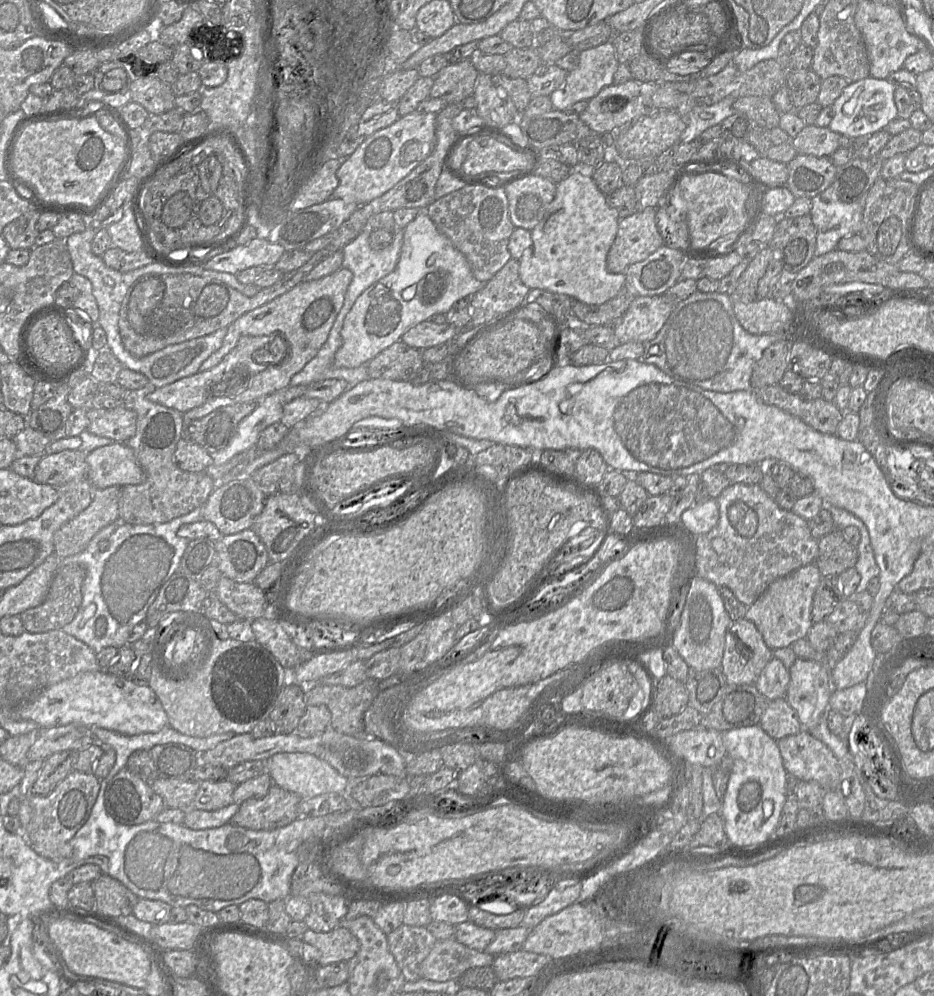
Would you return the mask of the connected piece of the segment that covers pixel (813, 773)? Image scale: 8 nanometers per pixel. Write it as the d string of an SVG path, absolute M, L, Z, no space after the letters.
M809 731L777 741L785 771L799 781L817 783L827 790L836 788L840 764L832 751Z

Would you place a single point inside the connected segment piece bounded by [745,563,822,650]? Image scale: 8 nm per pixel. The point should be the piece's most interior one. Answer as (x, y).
(782, 614)

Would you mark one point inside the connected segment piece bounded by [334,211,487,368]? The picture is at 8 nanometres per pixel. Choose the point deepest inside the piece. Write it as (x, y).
(432, 274)

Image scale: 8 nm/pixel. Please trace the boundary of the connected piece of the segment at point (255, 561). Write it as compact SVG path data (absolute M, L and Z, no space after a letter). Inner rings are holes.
M251 528L223 535L215 549L222 575L238 583L253 582L270 563L265 545Z

